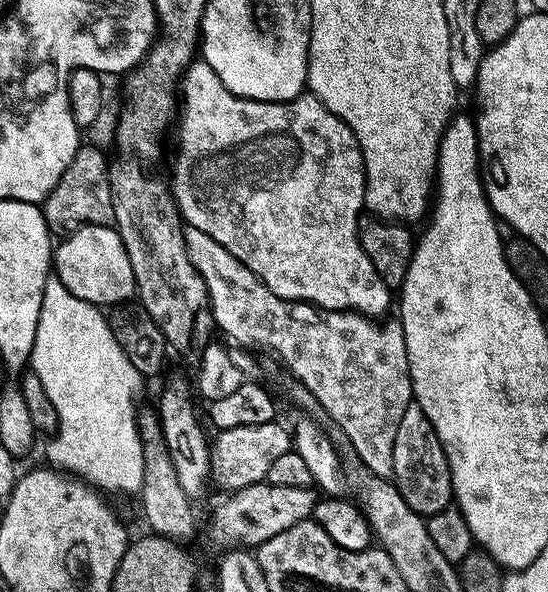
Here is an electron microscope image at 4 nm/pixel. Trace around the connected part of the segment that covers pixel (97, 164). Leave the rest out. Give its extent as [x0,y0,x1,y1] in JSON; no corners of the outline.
[41,143,114,234]

